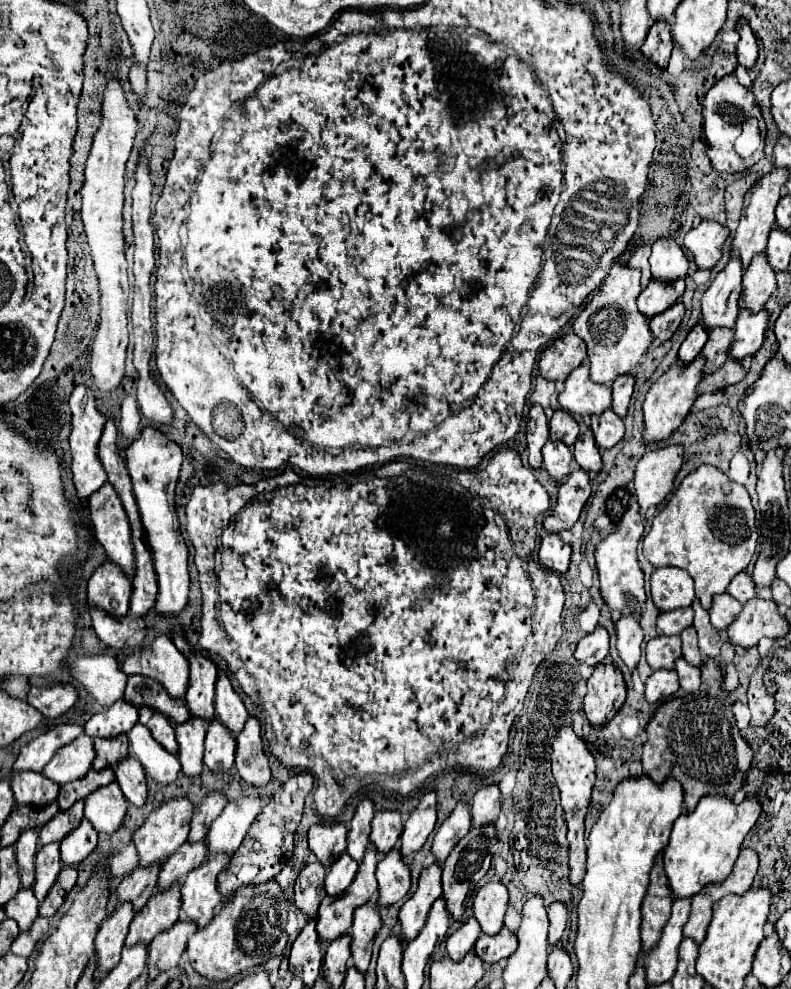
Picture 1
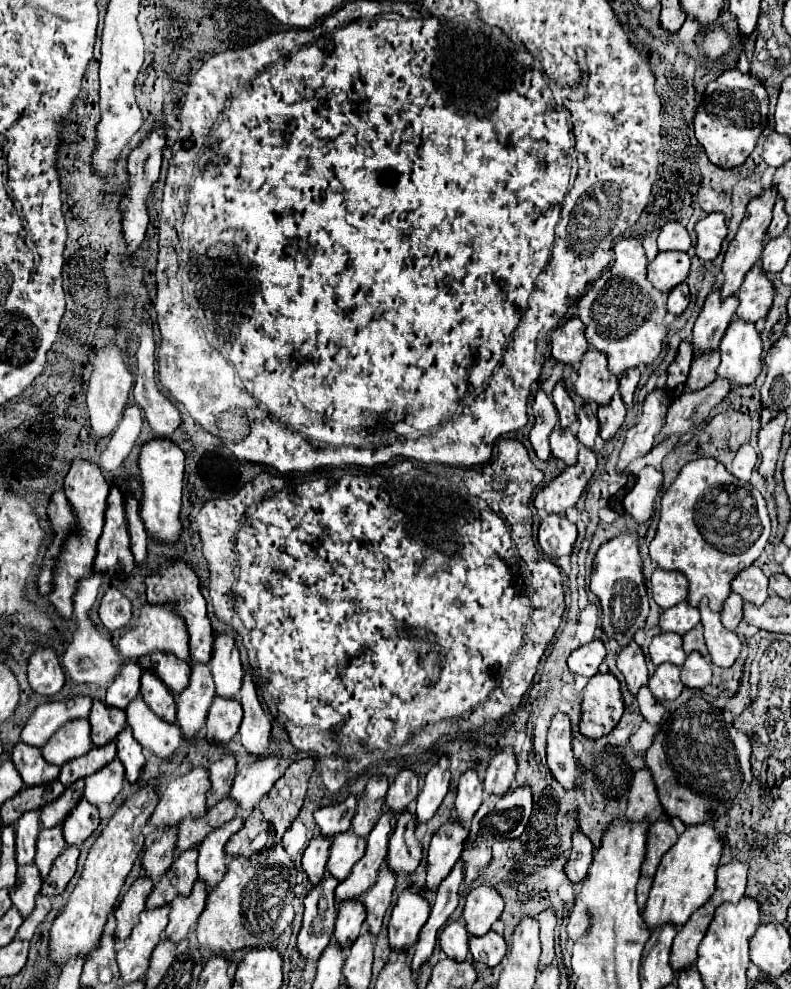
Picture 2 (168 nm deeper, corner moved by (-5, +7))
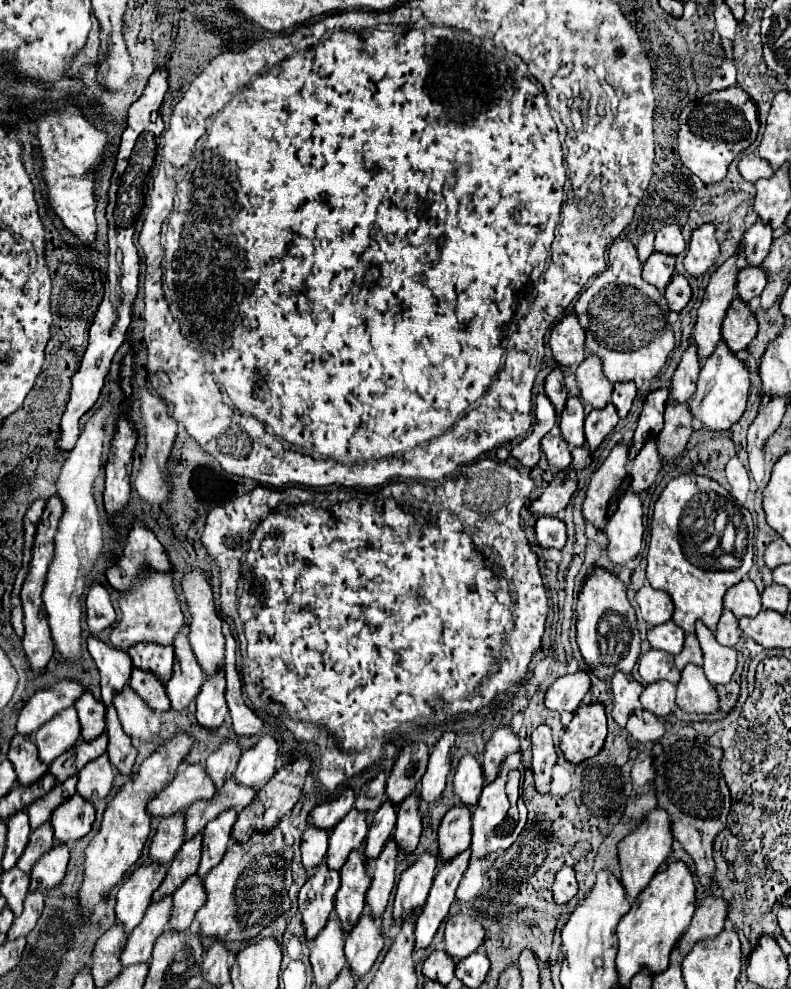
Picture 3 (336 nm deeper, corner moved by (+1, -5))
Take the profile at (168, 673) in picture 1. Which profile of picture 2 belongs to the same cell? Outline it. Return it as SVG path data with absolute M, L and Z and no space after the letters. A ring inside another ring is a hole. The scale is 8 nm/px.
M145 604L145 606L141 606L137 624L133 624L133 628L127 630L119 638L117 648L123 658L141 658L143 654L151 654L151 652L165 652L165 654L173 654L177 658L189 660L187 628L185 628L185 622L181 620L181 616L177 616L177 612L173 612L173 604Z

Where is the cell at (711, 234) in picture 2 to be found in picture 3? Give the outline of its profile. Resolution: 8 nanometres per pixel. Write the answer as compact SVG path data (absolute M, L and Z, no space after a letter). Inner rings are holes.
M703 224L693 230L689 250L685 254L685 270L691 276L701 276L705 274L715 260L719 258L719 242L715 238L715 226L713 224Z

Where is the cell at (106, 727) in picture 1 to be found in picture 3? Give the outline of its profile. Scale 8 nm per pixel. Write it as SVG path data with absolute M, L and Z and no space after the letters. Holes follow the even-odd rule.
M93 636L87 640L87 648L101 672L101 702L111 706L115 694L119 694L131 680L131 658L127 652L119 652Z

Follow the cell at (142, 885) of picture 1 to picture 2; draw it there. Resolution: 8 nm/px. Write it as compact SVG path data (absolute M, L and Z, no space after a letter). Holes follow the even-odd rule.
M165 828L165 832L143 854L145 876L159 880L165 874L165 870L173 864L175 844L177 844L177 828Z

